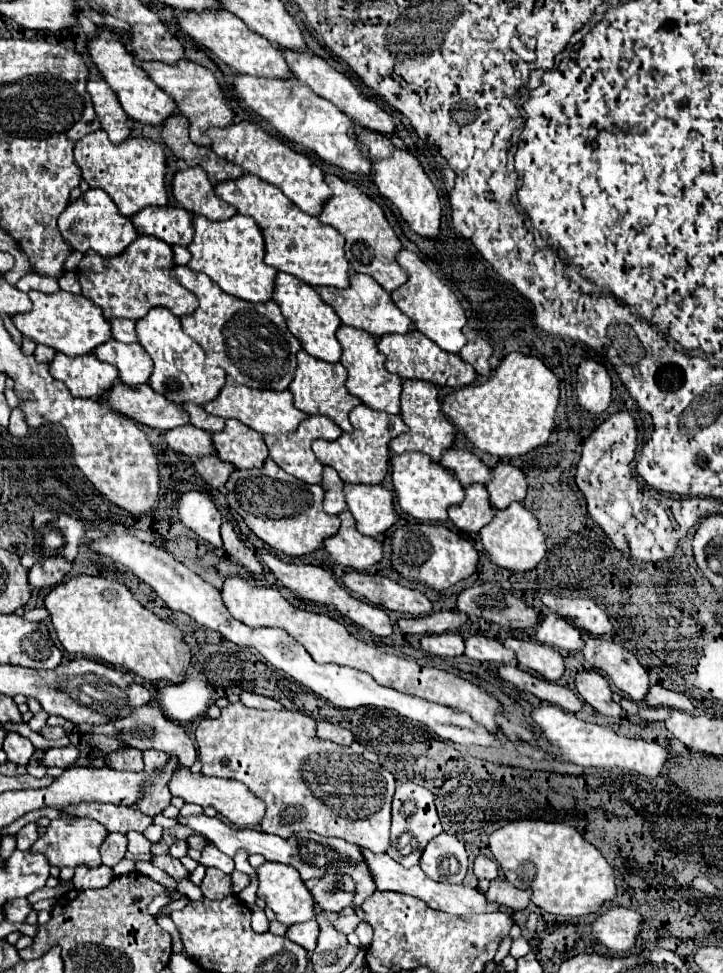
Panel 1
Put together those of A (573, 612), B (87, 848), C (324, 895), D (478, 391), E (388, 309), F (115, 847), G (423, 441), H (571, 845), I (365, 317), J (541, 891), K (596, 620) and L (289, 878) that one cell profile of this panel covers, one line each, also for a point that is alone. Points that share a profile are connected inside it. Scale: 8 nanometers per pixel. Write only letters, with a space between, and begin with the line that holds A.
A K
B
C
D
E I
F
G
H J
L

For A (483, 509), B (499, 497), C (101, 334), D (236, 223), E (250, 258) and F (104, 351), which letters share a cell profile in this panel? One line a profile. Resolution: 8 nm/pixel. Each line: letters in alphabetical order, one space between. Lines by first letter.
A
B
C
D E
F

